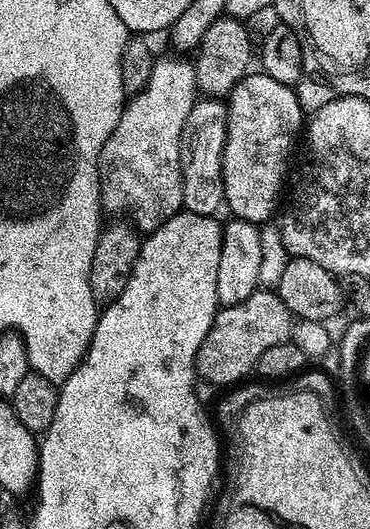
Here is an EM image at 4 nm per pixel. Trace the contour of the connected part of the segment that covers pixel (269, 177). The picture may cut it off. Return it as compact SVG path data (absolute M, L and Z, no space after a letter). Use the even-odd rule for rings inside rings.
M250 72L227 96L227 109L229 123L221 165L225 206L234 219L268 223L281 198L281 185L289 170L297 133L303 130L303 111L296 89L271 80L271 76L263 72Z

